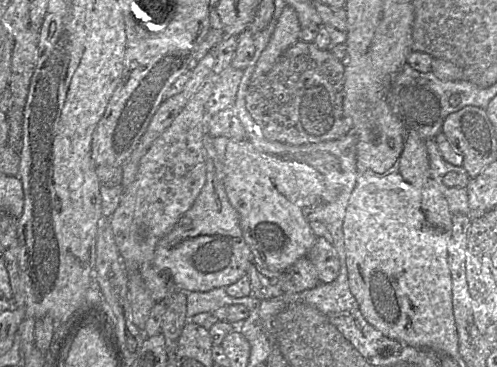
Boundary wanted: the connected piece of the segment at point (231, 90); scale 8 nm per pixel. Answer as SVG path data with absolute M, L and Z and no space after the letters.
M229 66L220 76L216 77L215 86L206 104L208 117L221 110L233 108L242 76L242 70Z

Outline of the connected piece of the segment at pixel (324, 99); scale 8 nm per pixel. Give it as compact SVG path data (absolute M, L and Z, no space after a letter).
M296 42L260 83L249 86L245 105L267 140L303 146L336 140L351 131L351 122L343 114L343 97L343 64L328 50Z

